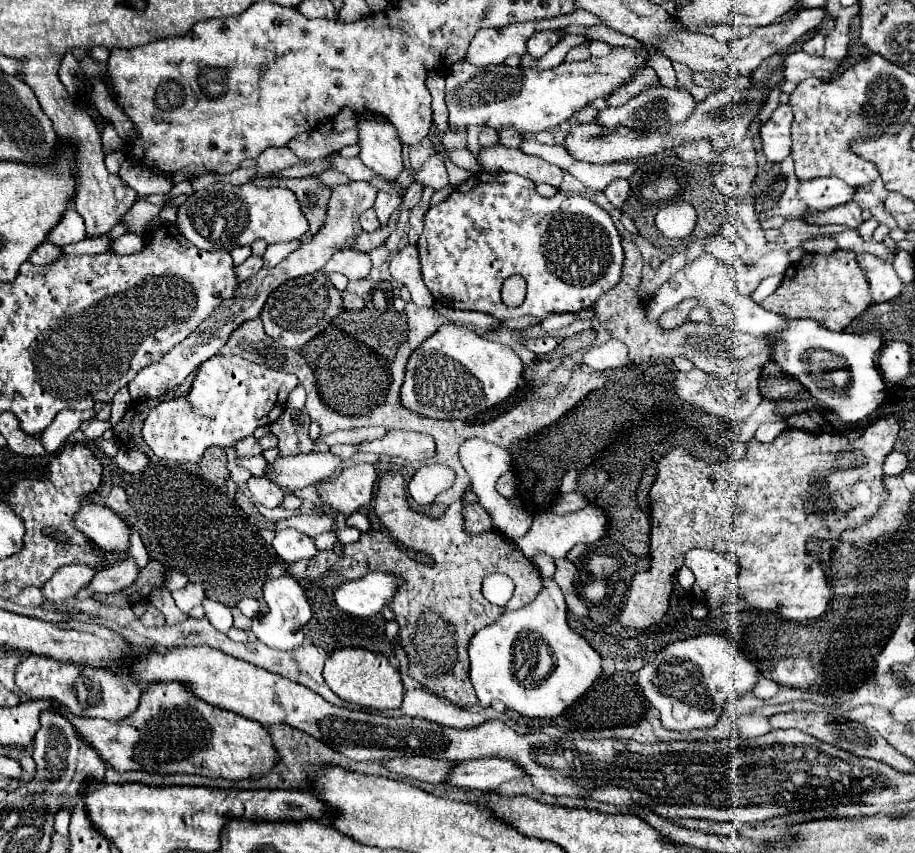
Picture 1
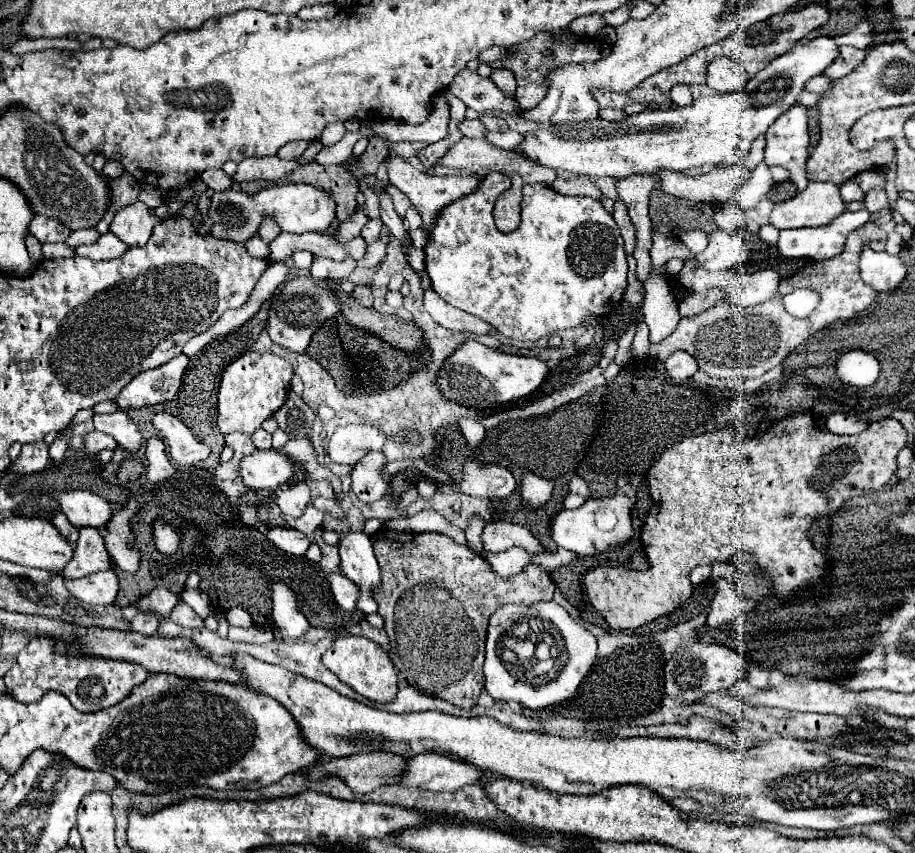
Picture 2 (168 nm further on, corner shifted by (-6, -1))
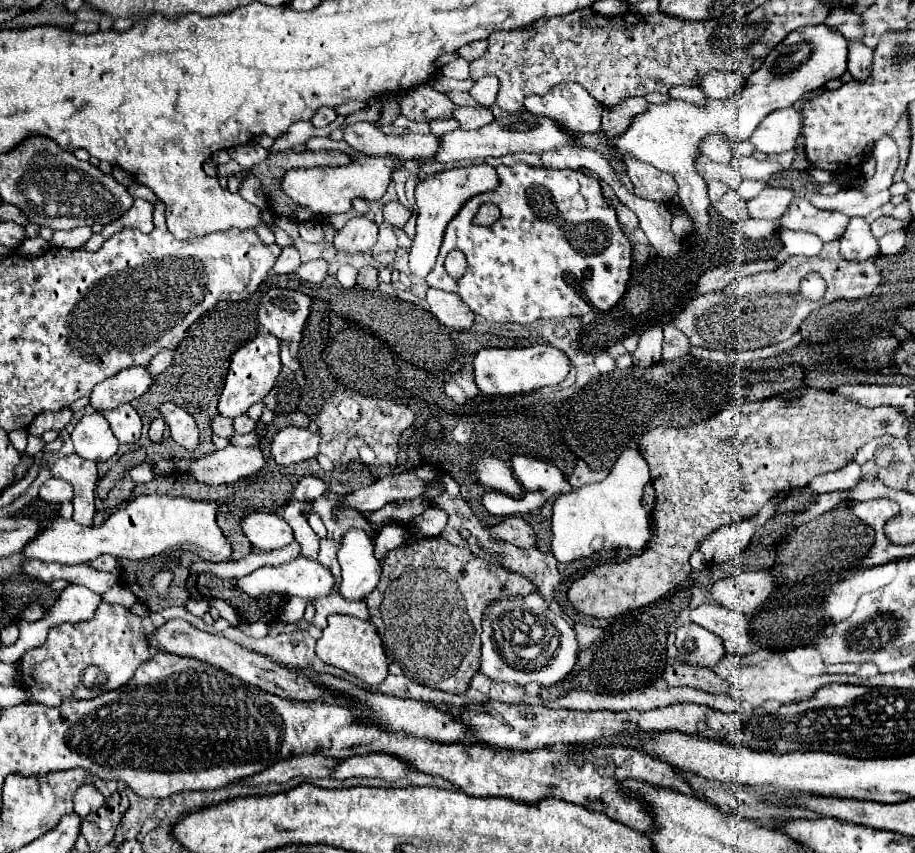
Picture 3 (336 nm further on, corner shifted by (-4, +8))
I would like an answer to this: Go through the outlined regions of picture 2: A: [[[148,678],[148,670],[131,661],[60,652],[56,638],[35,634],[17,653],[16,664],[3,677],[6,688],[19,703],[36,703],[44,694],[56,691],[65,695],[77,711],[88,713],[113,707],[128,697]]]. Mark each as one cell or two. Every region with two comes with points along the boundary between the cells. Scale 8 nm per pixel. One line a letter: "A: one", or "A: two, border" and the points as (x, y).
A: one

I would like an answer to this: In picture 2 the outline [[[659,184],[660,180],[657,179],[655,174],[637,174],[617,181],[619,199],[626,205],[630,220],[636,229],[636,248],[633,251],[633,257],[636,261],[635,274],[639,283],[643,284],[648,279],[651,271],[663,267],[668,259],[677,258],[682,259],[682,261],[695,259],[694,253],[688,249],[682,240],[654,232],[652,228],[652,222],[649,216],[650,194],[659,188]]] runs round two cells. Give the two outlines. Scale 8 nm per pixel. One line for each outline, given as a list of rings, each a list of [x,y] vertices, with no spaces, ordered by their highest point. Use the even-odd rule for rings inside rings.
[[[637,174],[617,181],[617,193],[628,209],[630,220],[636,229],[636,279],[643,283],[651,273],[650,252],[653,244],[652,222],[649,216],[650,194],[659,188],[655,174]]]
[[[655,232],[650,252],[651,271],[663,267],[664,263],[672,258],[682,259],[682,261],[695,259],[694,253],[688,249],[682,240]]]

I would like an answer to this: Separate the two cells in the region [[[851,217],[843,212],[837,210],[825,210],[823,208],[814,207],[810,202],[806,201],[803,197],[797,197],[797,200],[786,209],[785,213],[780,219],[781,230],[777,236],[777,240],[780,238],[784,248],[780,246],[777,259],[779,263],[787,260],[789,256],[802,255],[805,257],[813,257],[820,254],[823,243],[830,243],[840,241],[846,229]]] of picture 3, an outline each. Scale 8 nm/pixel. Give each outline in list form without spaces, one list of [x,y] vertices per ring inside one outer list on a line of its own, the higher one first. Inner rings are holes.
[[[803,197],[786,209],[780,219],[783,229],[790,231],[804,231],[815,234],[823,243],[840,241],[851,217],[837,210],[825,210],[814,207]]]
[[[783,229],[779,232],[777,240],[780,238],[784,248],[780,246],[777,259],[779,263],[787,260],[789,256],[802,255],[813,257],[820,254],[823,242],[815,234],[804,231],[790,231]]]

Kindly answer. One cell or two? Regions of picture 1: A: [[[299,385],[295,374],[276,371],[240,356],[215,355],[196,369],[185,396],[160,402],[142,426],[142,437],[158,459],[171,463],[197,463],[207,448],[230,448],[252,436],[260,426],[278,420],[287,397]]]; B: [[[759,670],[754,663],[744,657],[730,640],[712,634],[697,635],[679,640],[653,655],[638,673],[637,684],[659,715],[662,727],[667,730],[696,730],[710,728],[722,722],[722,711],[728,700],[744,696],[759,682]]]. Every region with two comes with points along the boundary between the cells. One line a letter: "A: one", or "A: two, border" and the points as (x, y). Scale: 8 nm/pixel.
A: one
B: one

